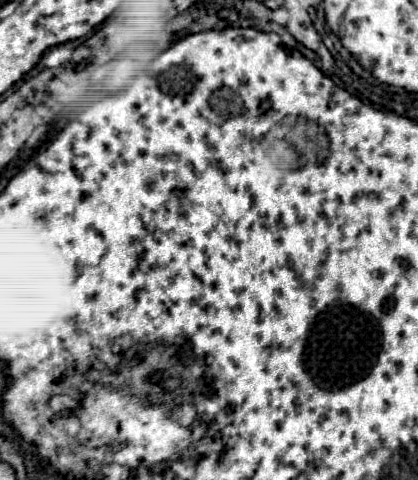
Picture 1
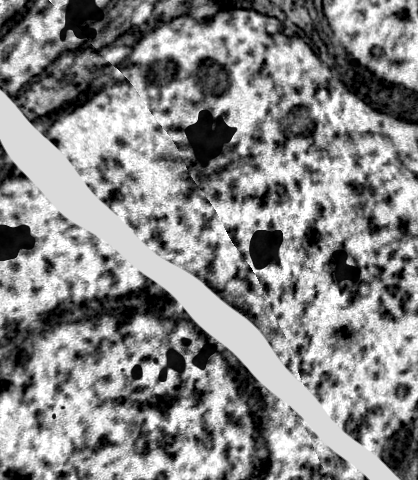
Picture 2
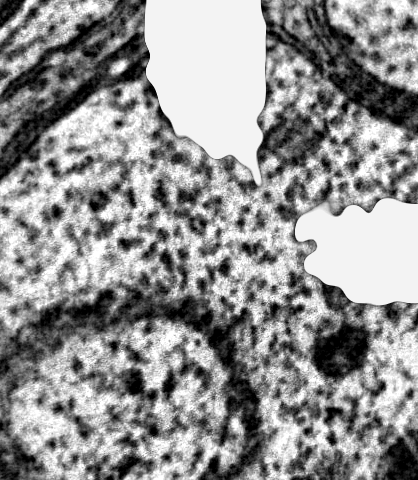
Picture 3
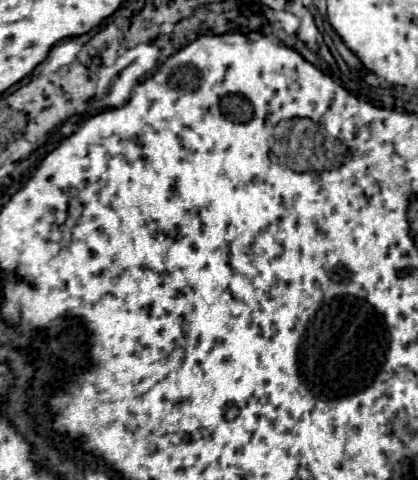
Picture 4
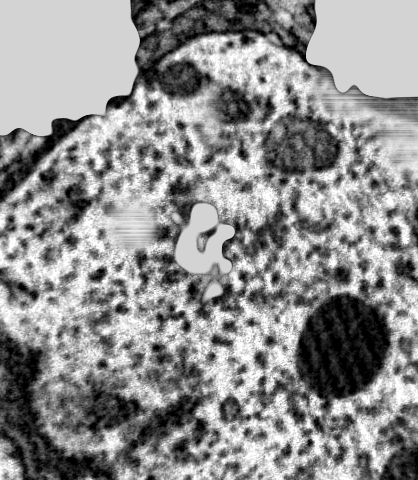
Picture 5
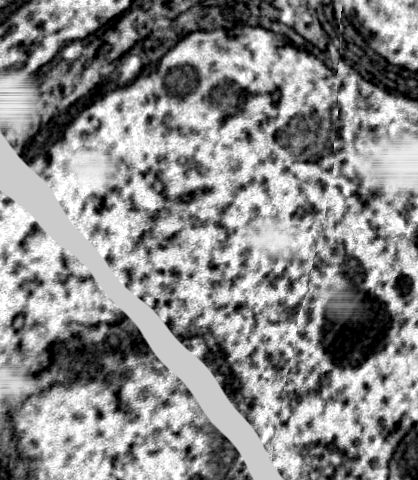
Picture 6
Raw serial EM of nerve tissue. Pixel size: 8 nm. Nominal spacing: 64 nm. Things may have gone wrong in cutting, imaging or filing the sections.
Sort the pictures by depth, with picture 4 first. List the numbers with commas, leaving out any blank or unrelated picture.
4, 5, 1, 6, 3, 2

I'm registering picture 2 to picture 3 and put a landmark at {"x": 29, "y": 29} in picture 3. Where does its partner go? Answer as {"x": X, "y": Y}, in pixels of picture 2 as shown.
{"x": 37, "y": 33}

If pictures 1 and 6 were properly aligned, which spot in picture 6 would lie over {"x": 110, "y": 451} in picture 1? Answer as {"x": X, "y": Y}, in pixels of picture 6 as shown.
{"x": 97, "y": 469}

